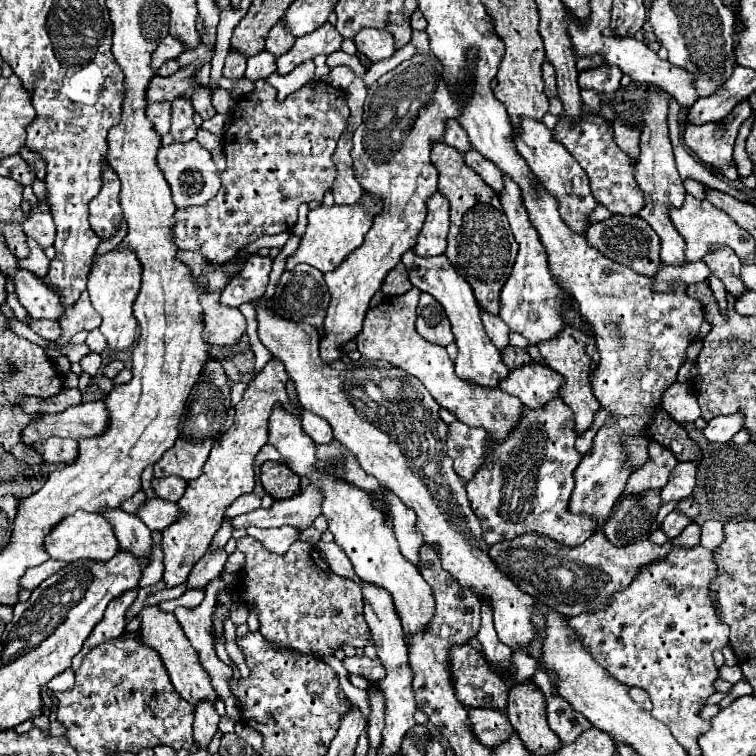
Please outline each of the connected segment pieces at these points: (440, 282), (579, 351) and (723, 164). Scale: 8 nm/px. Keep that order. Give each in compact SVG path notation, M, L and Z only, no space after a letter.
M412 249L408 253L404 253L402 263L408 269L410 281L414 287L418 287L420 291L430 293L436 301L440 301L440 305L444 307L450 323L452 323L452 331L454 331L454 341L458 345L458 357L456 357L456 375L468 383L480 385L480 387L498 387L498 383L508 377L510 369L504 365L502 361L502 353L490 343L490 337L484 333L484 325L480 321L480 307L474 299L472 287L464 281L464 277L460 277L460 273L456 273L456 269L452 269L452 263L448 261L448 257L444 257L444 253L440 257L420 257L416 253L412 253Z
M566 301L566 307L562 311L562 317L564 317L564 331L558 339L554 341L544 341L544 343L538 343L538 349L542 353L542 357L548 361L548 365L560 373L564 377L564 385L560 389L560 397L562 401L572 409L574 413L574 431L576 435L588 431L592 427L592 421L594 421L594 415L596 411L600 409L600 403L596 401L594 393L592 393L592 385L590 385L590 373L592 373L592 365L596 365L596 345L594 341L582 333L578 327L580 327L580 315L574 313L572 307L568 307L568 301Z
M742 101L734 107L722 123L704 123L692 125L686 119L684 125L684 143L698 155L698 159L710 167L722 171L730 181L738 179L736 167L732 165L732 149L740 125L752 115L750 103Z

